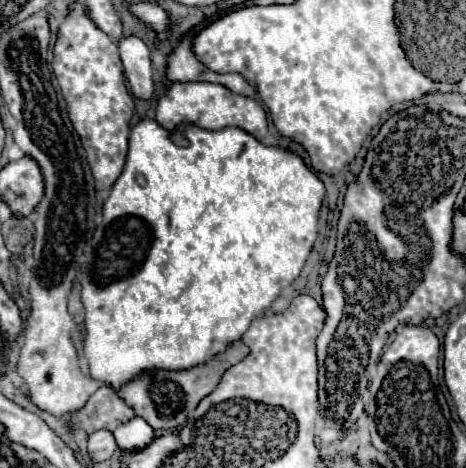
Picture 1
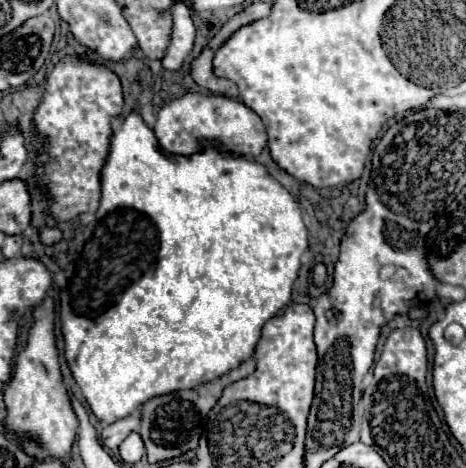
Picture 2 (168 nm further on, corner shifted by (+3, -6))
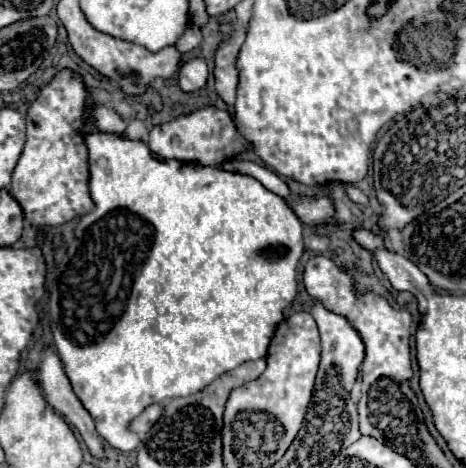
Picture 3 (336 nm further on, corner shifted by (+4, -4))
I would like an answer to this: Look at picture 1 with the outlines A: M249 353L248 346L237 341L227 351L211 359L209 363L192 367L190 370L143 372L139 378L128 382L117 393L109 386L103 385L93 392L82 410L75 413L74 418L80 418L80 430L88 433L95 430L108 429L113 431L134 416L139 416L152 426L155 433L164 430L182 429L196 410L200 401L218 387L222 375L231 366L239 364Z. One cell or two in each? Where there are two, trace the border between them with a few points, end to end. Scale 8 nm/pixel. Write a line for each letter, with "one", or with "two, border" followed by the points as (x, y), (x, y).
A: two, border (117, 392), (117, 395), (135, 414)

